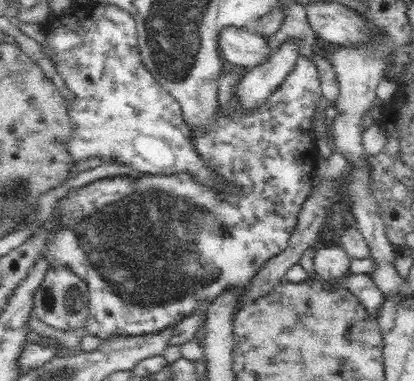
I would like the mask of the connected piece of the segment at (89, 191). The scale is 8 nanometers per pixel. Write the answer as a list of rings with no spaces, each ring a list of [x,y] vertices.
[[[298,56],[295,66],[287,74],[285,81],[280,85],[280,88],[272,95],[272,98],[259,108],[257,111],[251,112],[245,116],[235,116],[231,114],[231,108],[228,113],[232,116],[232,120],[228,120],[220,112],[218,118],[218,126],[203,136],[200,132],[194,135],[194,143],[198,151],[202,153],[202,157],[206,161],[210,161],[213,166],[222,176],[225,176],[228,181],[234,183],[236,192],[232,194],[215,194],[212,190],[197,184],[188,175],[152,175],[146,174],[141,179],[133,179],[128,177],[107,177],[99,181],[95,181],[80,189],[80,192],[74,198],[66,201],[63,204],[62,228],[58,235],[55,236],[52,244],[45,250],[44,254],[54,259],[54,263],[60,263],[72,268],[82,280],[86,281],[89,296],[89,315],[84,324],[80,327],[80,332],[83,335],[91,334],[102,338],[104,342],[112,337],[122,336],[140,336],[144,333],[152,333],[162,328],[166,328],[168,324],[174,324],[178,320],[183,320],[190,316],[194,310],[199,309],[197,304],[202,299],[213,299],[224,286],[228,284],[237,284],[238,286],[247,286],[251,278],[260,271],[260,268],[271,258],[284,252],[290,240],[292,232],[297,225],[297,214],[303,207],[304,200],[311,190],[313,182],[312,172],[317,162],[318,149],[314,141],[314,132],[311,128],[311,119],[315,107],[321,99],[320,89],[320,70],[318,66],[310,60],[310,56]]]

